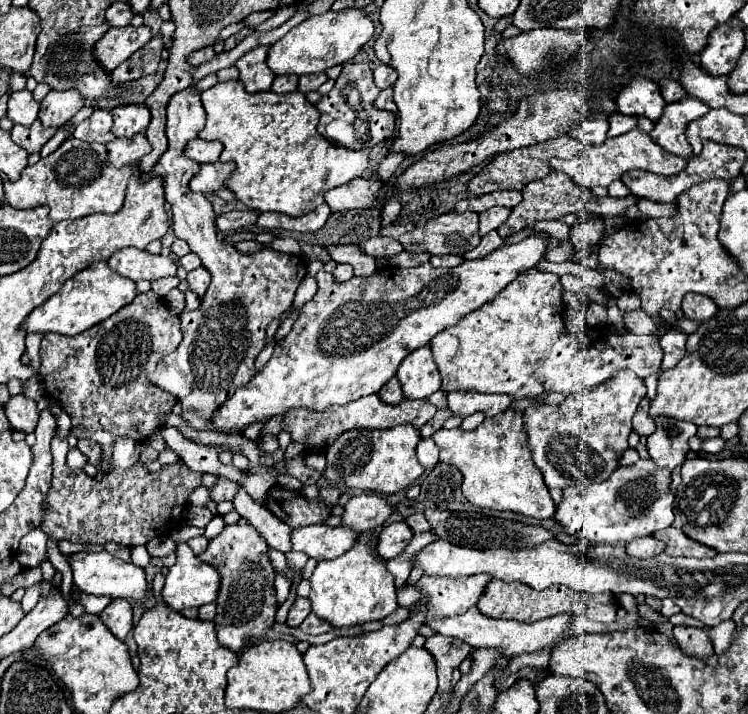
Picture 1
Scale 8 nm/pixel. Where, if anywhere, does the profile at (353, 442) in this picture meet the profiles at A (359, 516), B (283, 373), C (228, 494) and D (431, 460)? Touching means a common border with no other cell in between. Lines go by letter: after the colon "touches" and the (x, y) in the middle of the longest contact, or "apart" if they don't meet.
A: touches (369, 493)
B: apart
C: apart
D: touches (417, 457)

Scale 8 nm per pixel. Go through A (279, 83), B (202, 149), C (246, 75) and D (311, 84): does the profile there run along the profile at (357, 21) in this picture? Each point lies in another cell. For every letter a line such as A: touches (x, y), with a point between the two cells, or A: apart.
A: touches (288, 74)
B: apart
C: touches (267, 63)
D: touches (312, 72)

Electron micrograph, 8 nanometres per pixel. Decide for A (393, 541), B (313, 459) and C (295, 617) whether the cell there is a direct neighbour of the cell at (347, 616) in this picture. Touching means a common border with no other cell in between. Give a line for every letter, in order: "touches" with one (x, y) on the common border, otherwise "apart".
A: touches (379, 553)
B: apart
C: touches (310, 604)

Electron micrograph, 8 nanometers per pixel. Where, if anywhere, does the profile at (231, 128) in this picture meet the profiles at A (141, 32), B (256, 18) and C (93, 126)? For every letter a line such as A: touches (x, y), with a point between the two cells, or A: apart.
A: apart
B: apart
C: apart

